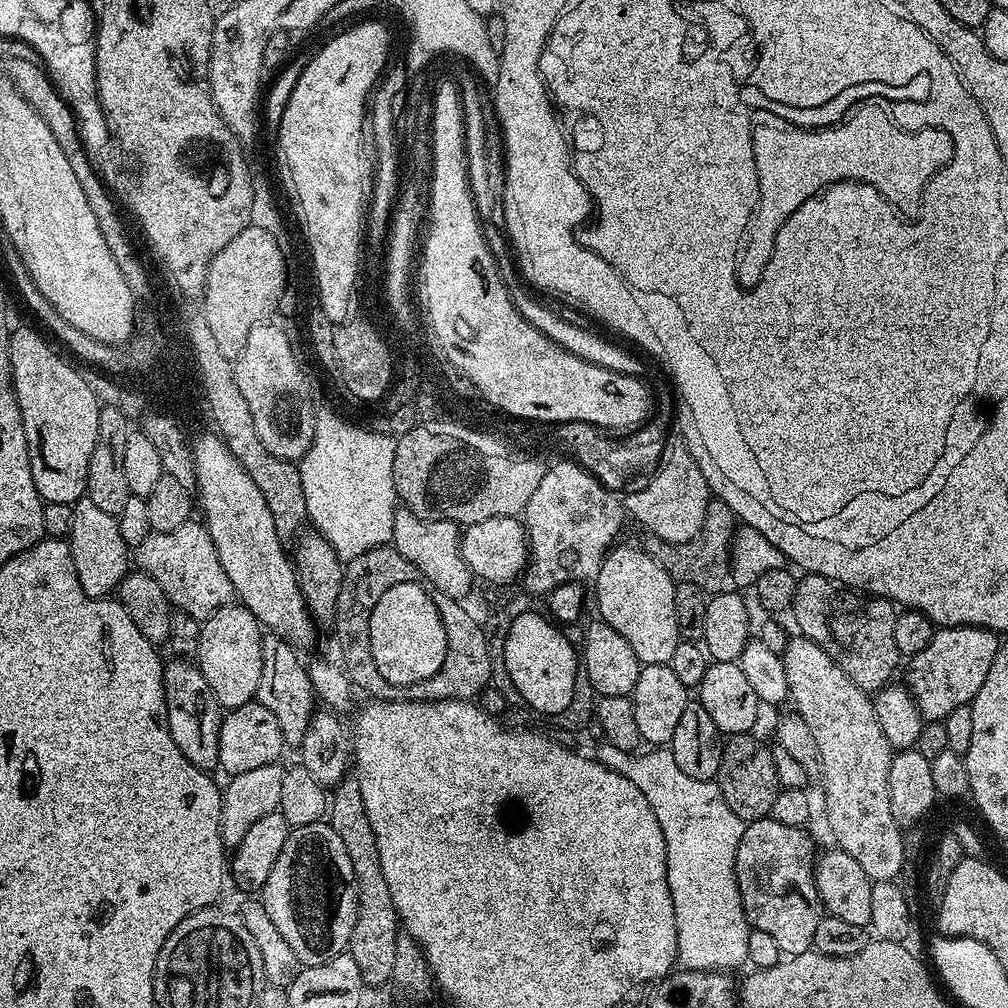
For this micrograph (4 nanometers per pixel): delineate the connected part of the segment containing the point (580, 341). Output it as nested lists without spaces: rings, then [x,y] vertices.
[[[502,254],[496,256],[496,269],[506,286],[506,294],[510,294],[510,302],[514,302],[514,310],[518,310],[518,314],[522,314],[522,318],[526,318],[526,322],[530,322],[530,326],[534,326],[542,334],[546,334],[546,338],[550,338],[555,344],[562,346],[567,352],[586,362],[609,368],[615,372],[624,372],[627,376],[639,377],[641,375],[639,362],[626,349],[619,348],[615,344],[615,342],[617,343],[615,339],[607,340],[606,337],[599,336],[598,333],[591,332],[590,329],[583,328],[582,325],[575,324],[574,321],[567,320],[564,316],[559,316],[554,309],[547,308],[543,304],[543,302],[545,303],[543,299],[535,300],[524,289],[525,281],[522,279],[513,257],[508,256],[502,256]]]

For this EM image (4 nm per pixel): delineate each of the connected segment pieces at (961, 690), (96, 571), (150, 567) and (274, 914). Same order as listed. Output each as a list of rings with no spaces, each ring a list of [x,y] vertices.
[[[954,626],[937,627],[933,631],[930,646],[907,661],[906,687],[925,721],[943,721],[950,710],[958,710],[958,706],[972,703],[978,690],[982,690],[982,682],[986,682],[986,673],[994,663],[994,654],[998,654],[1000,641],[1001,637],[991,628]]]
[[[81,498],[72,509],[72,531],[70,533],[74,570],[78,574],[78,582],[82,590],[90,598],[99,600],[111,597],[117,591],[122,578],[128,575],[128,555],[130,549],[122,538],[122,530],[118,530],[116,517],[106,514],[90,499]]]
[[[190,518],[178,530],[152,532],[140,543],[138,555],[139,567],[162,586],[173,609],[203,622],[223,604],[233,603],[232,583],[226,578],[226,570],[222,570],[222,562],[218,562],[218,550],[203,523],[195,524],[195,519]]]
[[[331,823],[298,826],[289,831],[286,846],[262,889],[266,911],[282,938],[298,954],[301,965],[318,966],[347,949],[356,921],[356,879],[350,854]]]

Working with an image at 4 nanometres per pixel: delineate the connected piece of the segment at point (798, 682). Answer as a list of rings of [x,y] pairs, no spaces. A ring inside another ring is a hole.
[[[803,634],[793,635],[789,639],[782,659],[791,703],[796,703],[795,711],[806,722],[806,726],[810,726],[810,734],[814,734],[814,746],[818,746],[818,779],[824,783],[824,808],[828,811],[828,824],[835,838],[835,845],[857,859],[858,864],[874,882],[897,879],[903,871],[901,868],[904,864],[905,837],[890,810],[888,779],[894,749],[886,742],[882,726],[878,726],[878,718],[872,705],[873,697],[856,685],[833,662],[830,654],[822,650],[822,646],[818,646]]]

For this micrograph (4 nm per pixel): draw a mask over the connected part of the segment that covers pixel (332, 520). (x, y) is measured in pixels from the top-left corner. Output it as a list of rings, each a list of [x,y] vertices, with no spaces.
[[[320,412],[320,444],[312,444],[303,460],[299,461],[302,490],[306,494],[308,520],[315,531],[330,542],[336,556],[342,562],[358,558],[371,548],[385,547],[392,539],[394,518],[398,511],[398,497],[394,486],[394,454],[392,444],[384,436],[368,436],[368,432],[356,432],[348,424],[340,424],[336,416]]]

